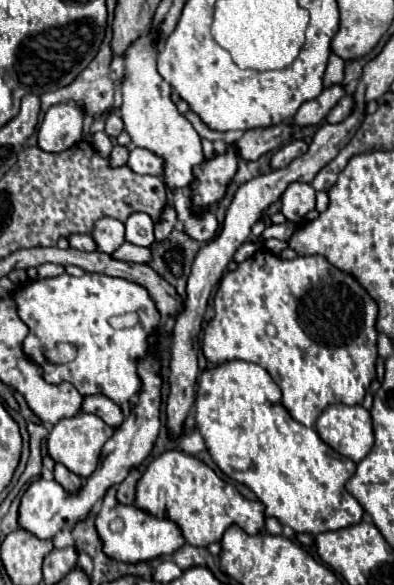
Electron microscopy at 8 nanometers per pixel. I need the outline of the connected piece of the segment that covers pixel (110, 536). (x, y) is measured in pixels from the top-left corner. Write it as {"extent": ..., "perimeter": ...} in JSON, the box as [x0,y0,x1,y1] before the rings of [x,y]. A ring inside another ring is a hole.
{"extent":[97,486,185,562],"perimeter":[[[111,486],[103,498],[103,506],[101,506],[101,512],[97,514],[97,532],[103,540],[103,552],[113,558],[113,560],[121,560],[121,562],[147,562],[147,560],[153,560],[157,556],[169,556],[173,552],[177,552],[183,544],[185,544],[185,538],[183,538],[183,532],[181,528],[169,520],[169,518],[155,518],[147,512],[143,512],[139,506],[125,506],[121,502],[117,502],[115,498],[115,486]],[[111,524],[117,524],[119,528],[113,530]]]}

